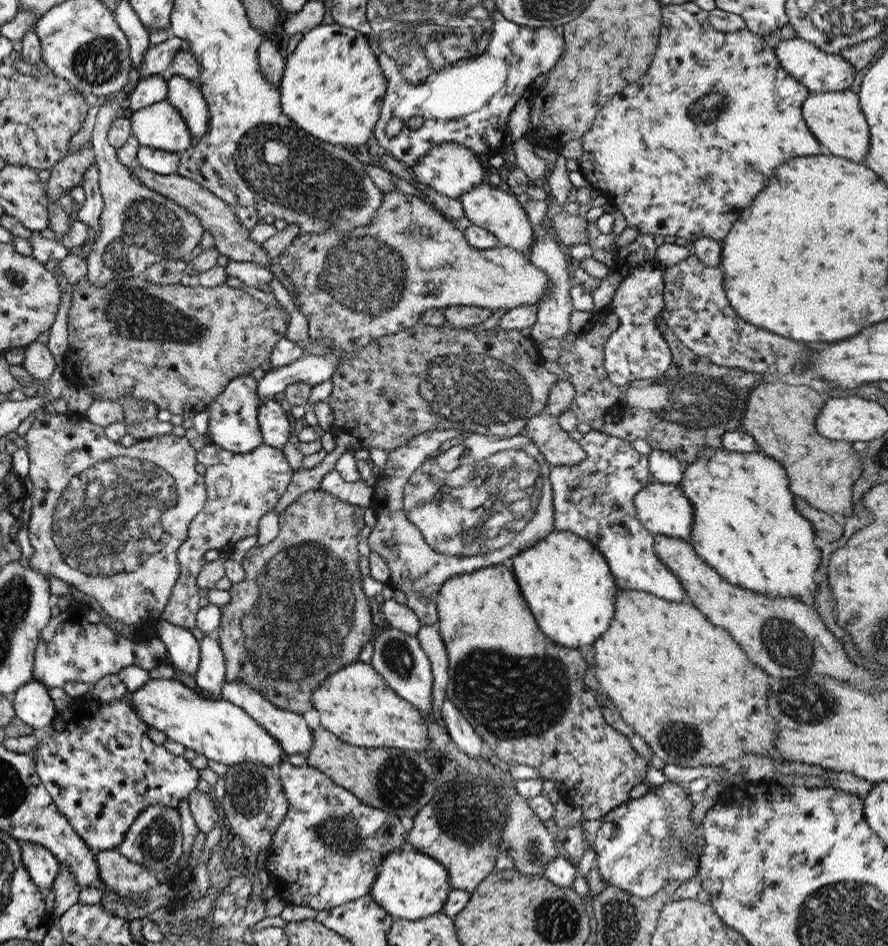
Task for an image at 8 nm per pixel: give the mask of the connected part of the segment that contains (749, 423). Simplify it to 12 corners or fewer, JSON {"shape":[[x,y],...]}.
{"shape":[[765,378],[737,430],[817,510],[851,516],[860,453],[815,431],[824,400]]}

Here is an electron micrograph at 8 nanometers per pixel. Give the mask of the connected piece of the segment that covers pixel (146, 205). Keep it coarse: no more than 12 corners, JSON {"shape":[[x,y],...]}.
{"shape":[[123,88],[90,140],[103,199],[85,278],[99,288],[185,260],[204,234],[135,182],[107,142]]}

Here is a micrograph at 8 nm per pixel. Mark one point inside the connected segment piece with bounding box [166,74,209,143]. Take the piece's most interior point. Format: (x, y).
(181, 93)

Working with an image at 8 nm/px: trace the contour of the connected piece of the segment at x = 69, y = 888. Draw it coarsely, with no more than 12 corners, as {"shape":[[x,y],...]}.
{"shape":[[60,864],[49,888],[51,925],[78,902],[80,886]]}

